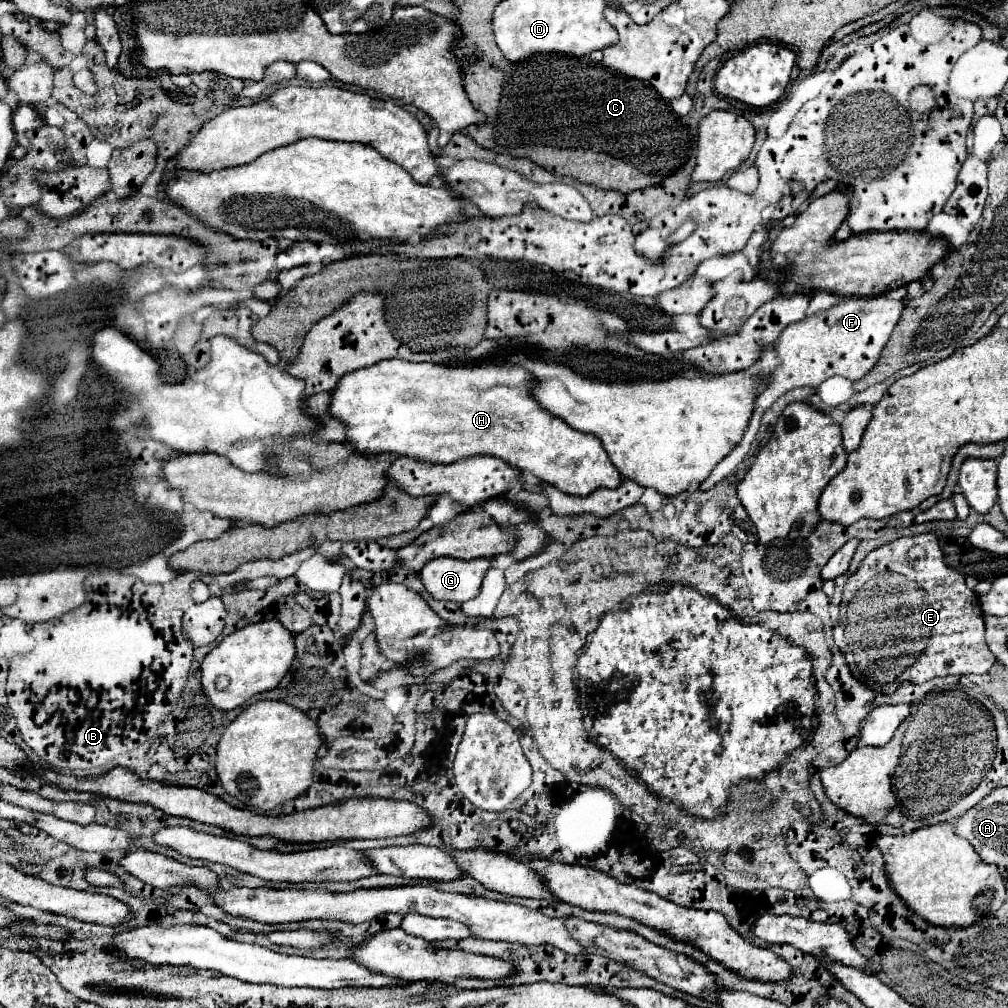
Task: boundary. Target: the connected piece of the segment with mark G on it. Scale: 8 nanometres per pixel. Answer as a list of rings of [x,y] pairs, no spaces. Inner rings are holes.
[[[440,557],[428,561],[418,577],[434,599],[464,603],[480,593],[480,585],[488,569],[490,559],[486,557],[470,561]]]

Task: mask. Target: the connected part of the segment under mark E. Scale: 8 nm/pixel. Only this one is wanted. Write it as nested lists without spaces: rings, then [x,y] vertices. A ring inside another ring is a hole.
[[[932,533],[896,539],[888,545],[882,545],[880,549],[870,551],[862,559],[860,569],[848,577],[844,587],[840,621],[834,627],[834,643],[844,655],[852,677],[870,689],[876,687],[874,691],[878,693],[894,693],[902,683],[926,683],[944,675],[982,675],[988,673],[996,663],[996,657],[984,641],[984,615],[978,595],[966,587],[962,573],[956,573],[944,565],[938,537]],[[880,601],[884,601],[884,605],[892,605],[892,621],[884,621],[884,625],[876,621],[876,609],[872,609],[872,605],[880,605]],[[848,617],[864,617],[864,629],[872,633],[872,649],[876,649],[876,653],[864,653],[864,657],[860,657],[860,653],[848,645]]]

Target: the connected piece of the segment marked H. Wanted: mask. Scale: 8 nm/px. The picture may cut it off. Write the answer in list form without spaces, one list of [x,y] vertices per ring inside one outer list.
[[[388,359],[344,375],[338,381],[338,387],[332,391],[330,411],[346,425],[350,443],[366,455],[392,453],[448,465],[460,457],[488,453],[504,459],[508,465],[524,473],[534,473],[536,477],[570,495],[586,497],[602,487],[616,489],[624,479],[608,459],[602,441],[598,441],[594,435],[572,429],[564,419],[550,415],[544,407],[540,407],[540,403],[534,399],[536,387],[538,379],[530,371],[516,365],[484,363],[474,367],[444,367]]]

